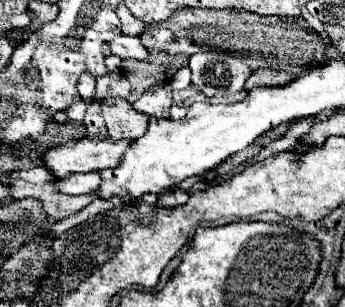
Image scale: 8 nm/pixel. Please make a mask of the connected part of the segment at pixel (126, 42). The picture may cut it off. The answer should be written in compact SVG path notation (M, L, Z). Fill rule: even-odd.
M118 35L116 39L110 41L110 53L120 57L120 59L148 59L150 53L142 47L140 37L128 37L128 35Z

